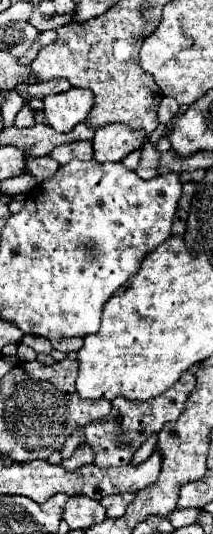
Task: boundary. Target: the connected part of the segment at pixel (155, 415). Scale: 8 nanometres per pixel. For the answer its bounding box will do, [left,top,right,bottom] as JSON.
[83,372,195,468]

